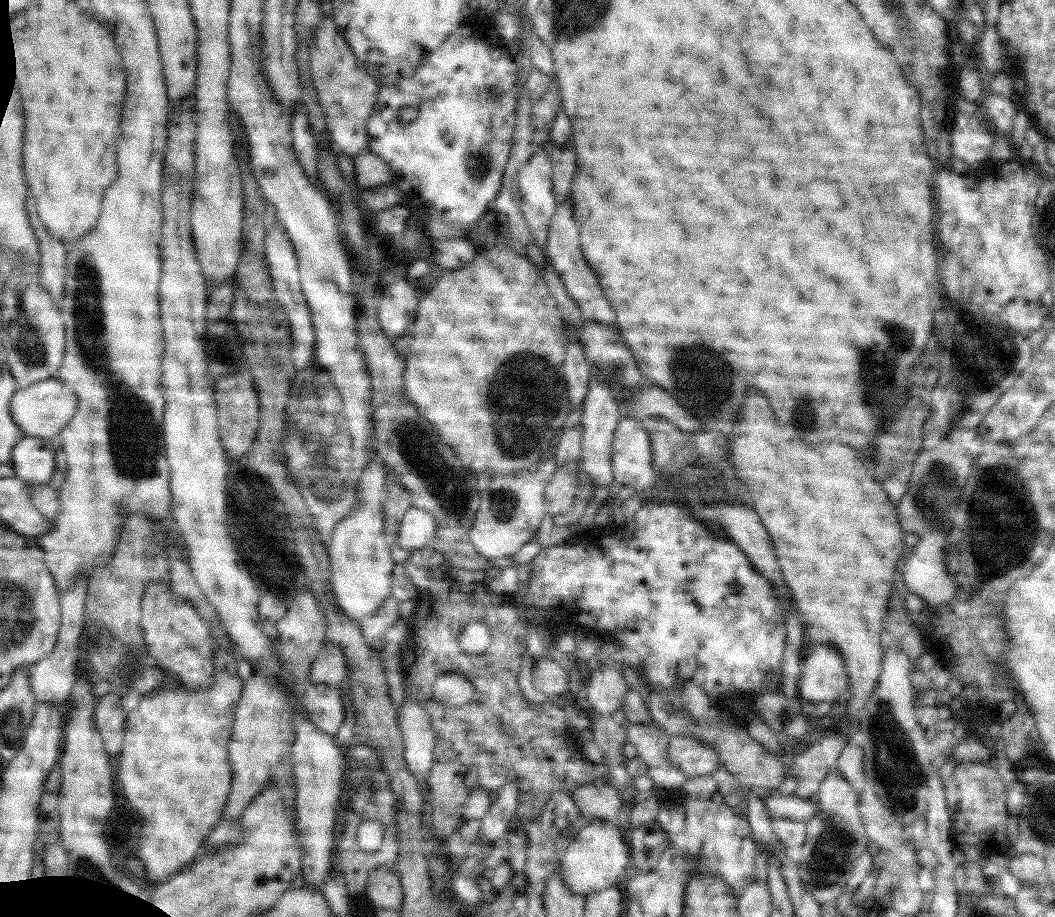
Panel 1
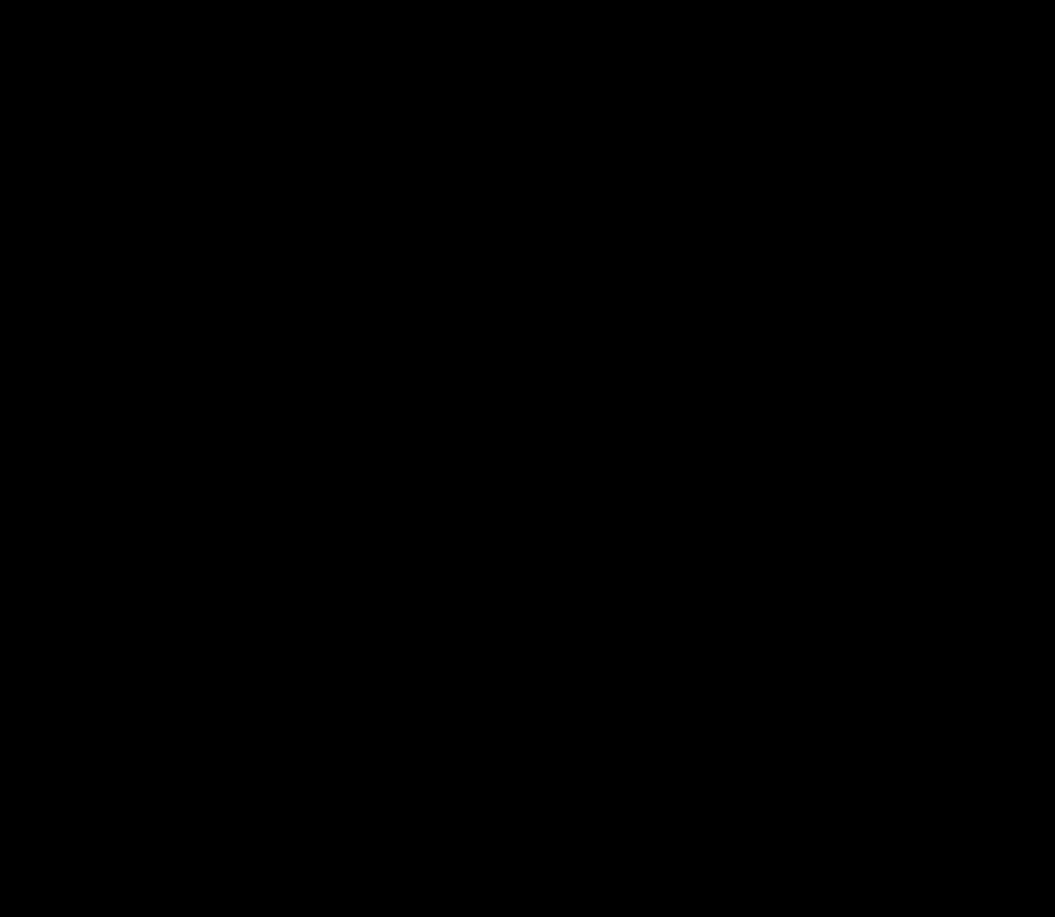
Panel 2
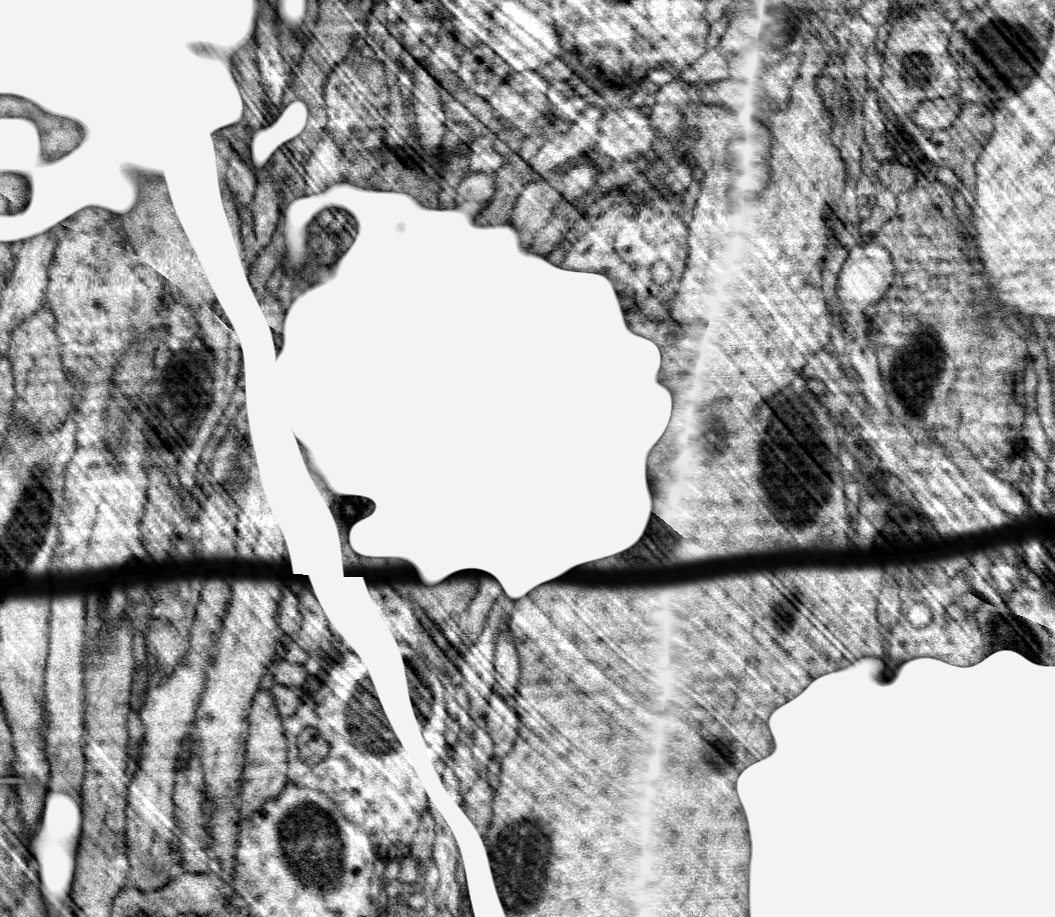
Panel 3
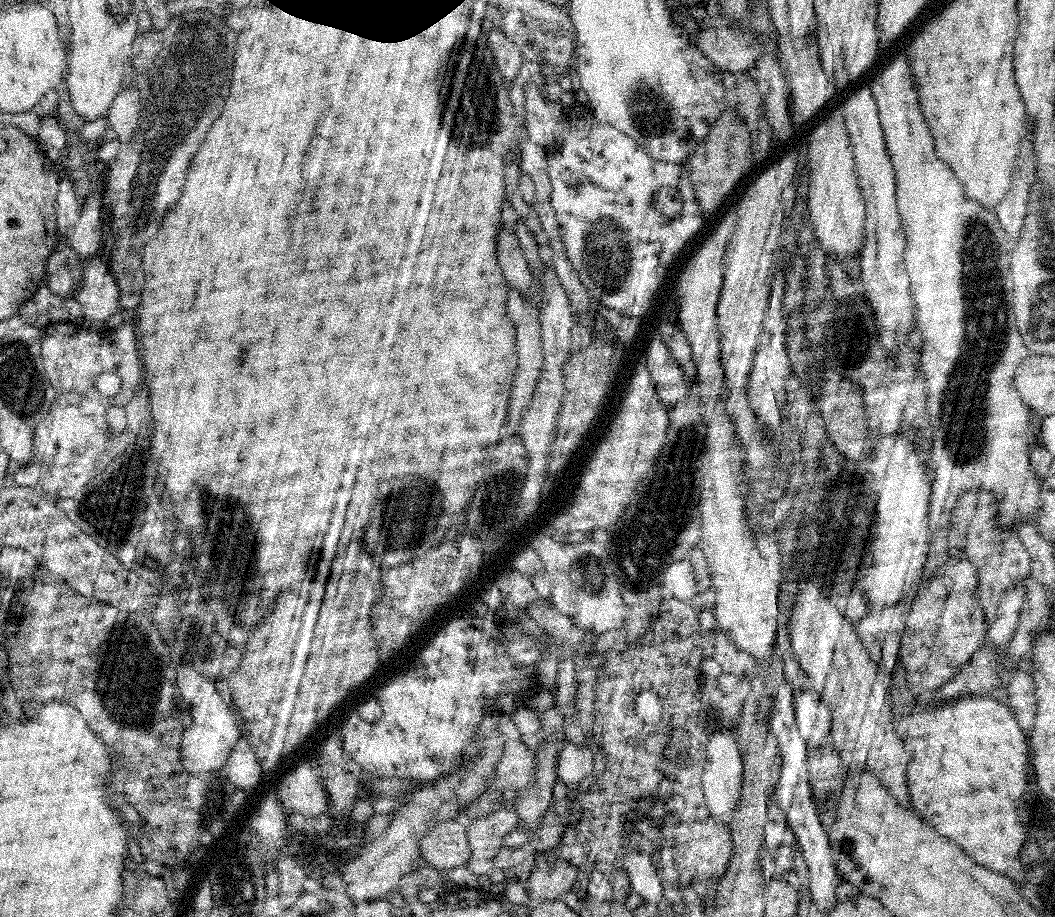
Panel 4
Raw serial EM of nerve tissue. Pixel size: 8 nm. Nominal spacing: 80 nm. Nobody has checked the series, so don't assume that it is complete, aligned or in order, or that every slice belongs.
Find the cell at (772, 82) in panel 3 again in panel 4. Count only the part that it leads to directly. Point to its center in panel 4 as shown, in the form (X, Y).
(292, 874)

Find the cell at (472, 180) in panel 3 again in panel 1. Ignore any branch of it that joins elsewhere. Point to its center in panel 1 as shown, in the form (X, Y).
(547, 677)

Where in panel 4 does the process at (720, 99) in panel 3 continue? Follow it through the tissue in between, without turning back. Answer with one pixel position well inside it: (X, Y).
(378, 869)

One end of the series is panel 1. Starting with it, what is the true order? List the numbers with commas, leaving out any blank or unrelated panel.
1, 4, 3

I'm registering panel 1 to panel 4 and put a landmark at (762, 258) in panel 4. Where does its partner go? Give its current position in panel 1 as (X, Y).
(291, 216)

